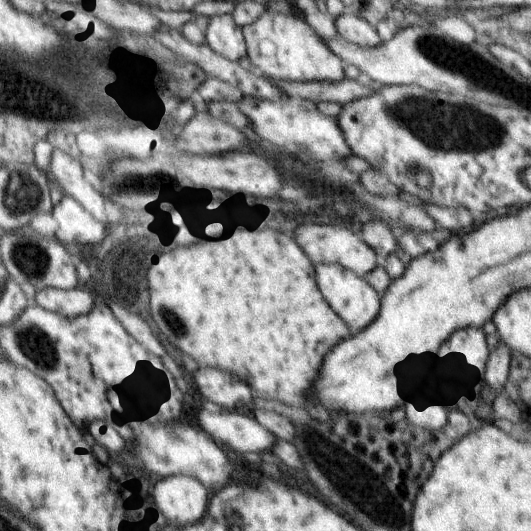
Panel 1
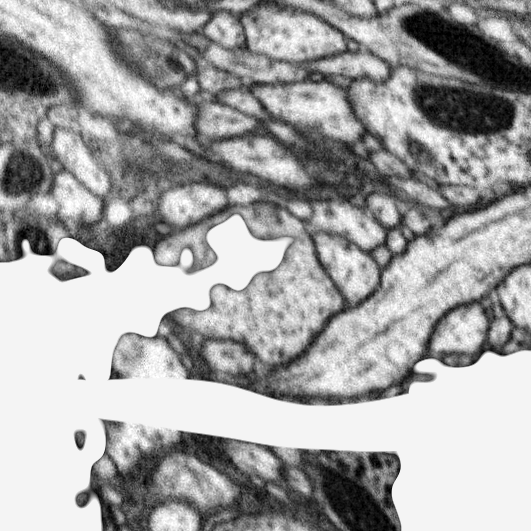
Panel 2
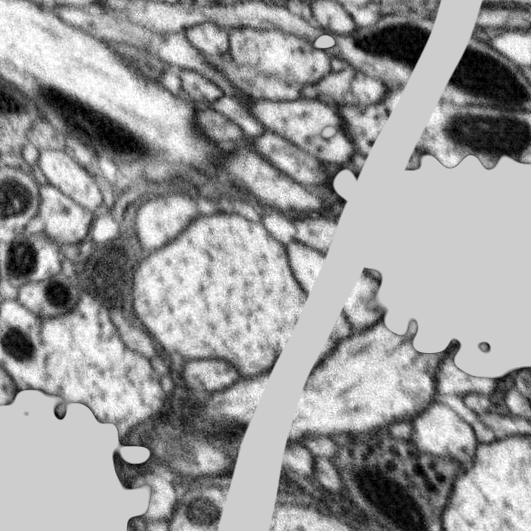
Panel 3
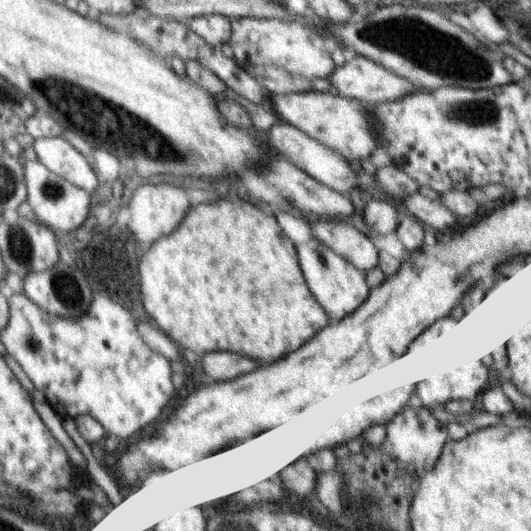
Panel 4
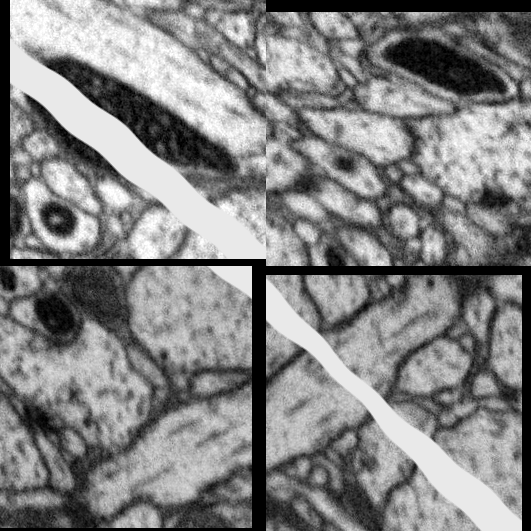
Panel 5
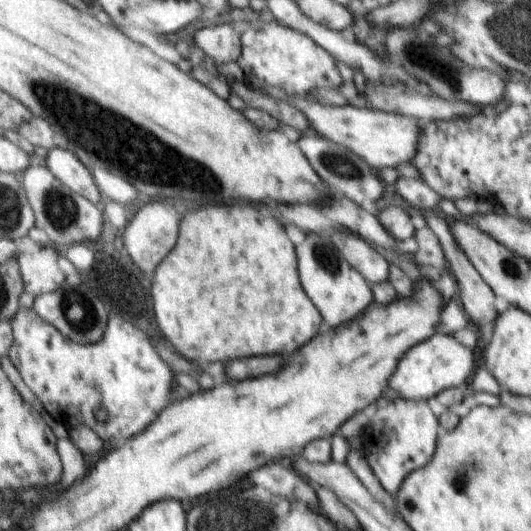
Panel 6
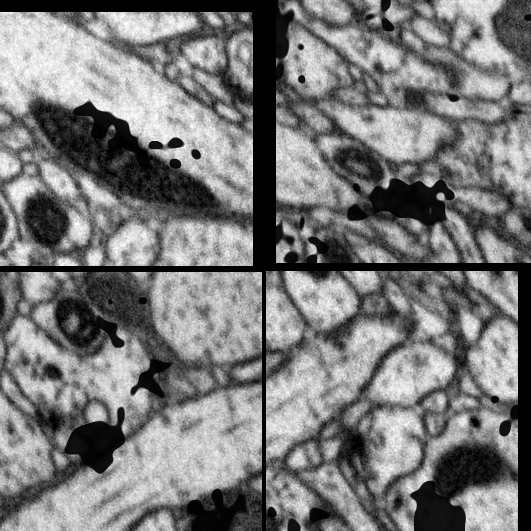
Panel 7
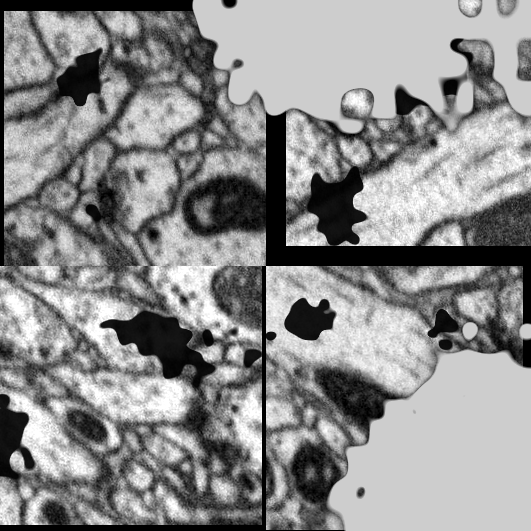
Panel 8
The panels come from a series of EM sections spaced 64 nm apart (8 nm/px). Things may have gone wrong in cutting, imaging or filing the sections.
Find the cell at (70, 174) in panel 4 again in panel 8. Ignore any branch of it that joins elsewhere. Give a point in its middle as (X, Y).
(334, 435)

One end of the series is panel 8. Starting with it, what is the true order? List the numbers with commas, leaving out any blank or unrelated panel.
8, 7, 6, 5, 4, 3, 2, 1

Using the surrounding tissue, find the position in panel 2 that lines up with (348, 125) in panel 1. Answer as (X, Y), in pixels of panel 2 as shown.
(352, 99)

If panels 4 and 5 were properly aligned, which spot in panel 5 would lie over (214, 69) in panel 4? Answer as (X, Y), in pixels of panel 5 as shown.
(239, 69)

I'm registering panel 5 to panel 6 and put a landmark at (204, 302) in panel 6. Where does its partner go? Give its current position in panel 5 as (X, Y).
(180, 311)

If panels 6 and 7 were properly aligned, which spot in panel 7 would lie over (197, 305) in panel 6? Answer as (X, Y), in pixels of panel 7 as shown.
(193, 311)

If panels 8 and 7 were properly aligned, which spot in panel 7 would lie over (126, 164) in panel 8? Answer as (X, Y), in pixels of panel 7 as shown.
(374, 424)

